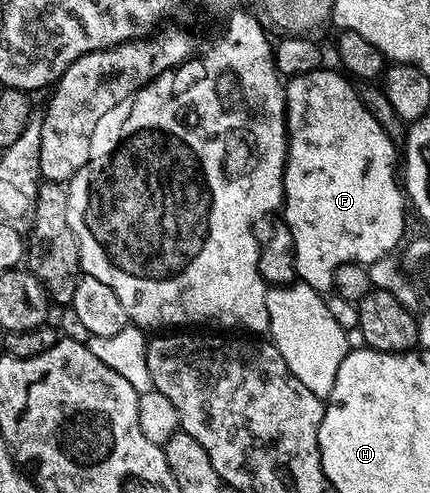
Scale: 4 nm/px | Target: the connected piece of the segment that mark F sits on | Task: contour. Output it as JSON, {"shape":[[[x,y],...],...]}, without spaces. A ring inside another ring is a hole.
{"shape":[[[319,68],[307,74],[296,76],[289,79],[284,86],[286,92],[286,174],[282,178],[284,211],[286,210],[284,224],[292,232],[294,259],[296,260],[296,272],[298,273],[297,281],[301,285],[310,286],[313,290],[319,292],[333,291],[334,273],[336,268],[340,268],[340,264],[348,264],[349,262],[369,264],[393,255],[395,253],[393,250],[396,249],[395,251],[397,251],[403,241],[402,233],[406,230],[406,210],[408,214],[408,202],[404,197],[403,187],[400,185],[396,166],[394,170],[396,143],[386,135],[384,128],[380,128],[380,124],[372,116],[372,112],[368,112],[368,108],[362,103],[359,91],[357,89],[353,90],[349,86],[351,83],[337,69],[335,69],[336,71],[326,69]]]}

